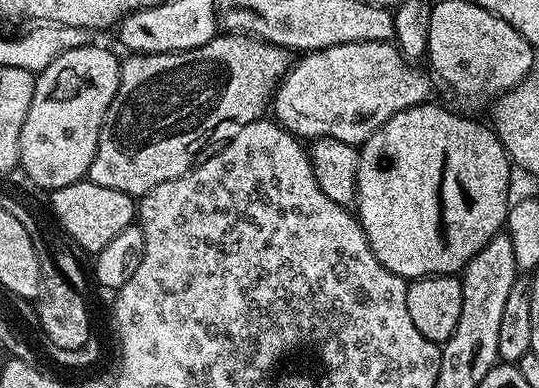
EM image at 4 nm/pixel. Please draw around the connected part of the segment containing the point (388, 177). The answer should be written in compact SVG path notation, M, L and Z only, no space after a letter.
M423 103L413 105L411 109L400 111L392 115L375 133L363 143L358 149L358 170L356 171L356 183L358 184L358 195L356 198L356 216L362 225L364 235L380 263L388 267L396 275L407 279L420 277L436 277L439 275L458 275L466 268L467 263L477 255L481 249L491 241L497 233L503 232L506 223L508 206L511 204L510 197L510 169L512 162L506 154L506 149L495 135L489 124L481 125L470 117L461 117L450 109L435 103Z

